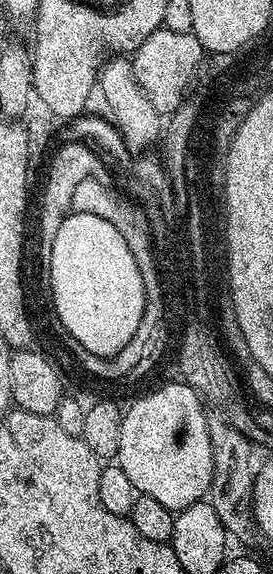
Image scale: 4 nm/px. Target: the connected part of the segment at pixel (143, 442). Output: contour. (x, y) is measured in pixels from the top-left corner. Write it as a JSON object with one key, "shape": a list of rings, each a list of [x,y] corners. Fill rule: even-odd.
{"shape":[[[190,387],[186,390],[167,390],[165,394],[150,394],[149,400],[130,403],[129,409],[126,407],[123,412],[116,463],[121,465],[123,474],[131,478],[131,486],[135,486],[140,495],[163,502],[163,506],[175,514],[197,500],[206,499],[211,486],[213,456],[210,421],[205,418],[205,408],[201,403],[203,400],[198,391]]]}

